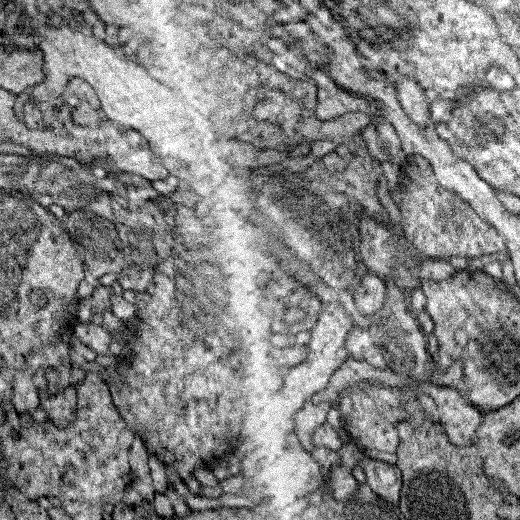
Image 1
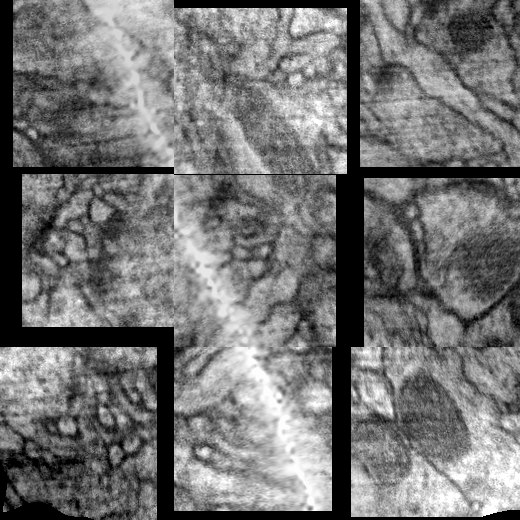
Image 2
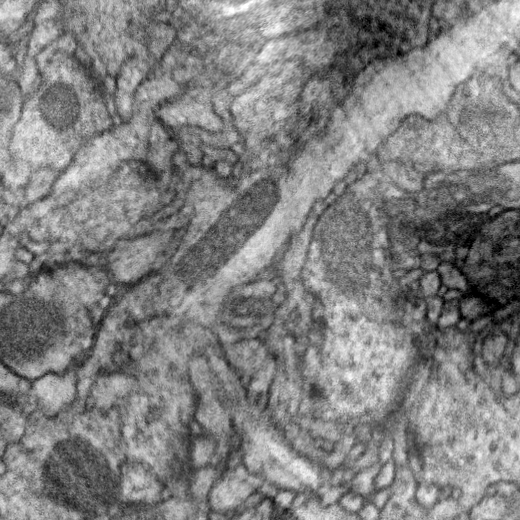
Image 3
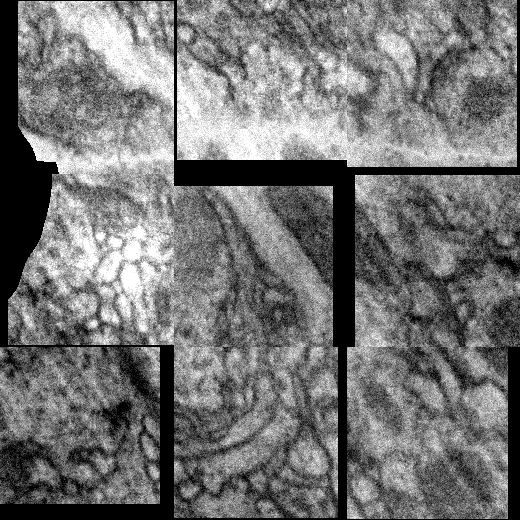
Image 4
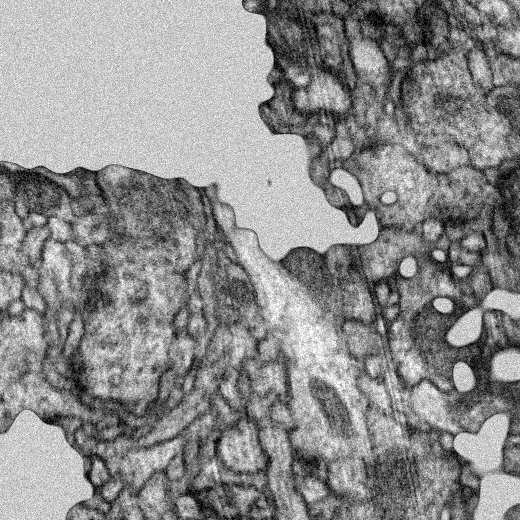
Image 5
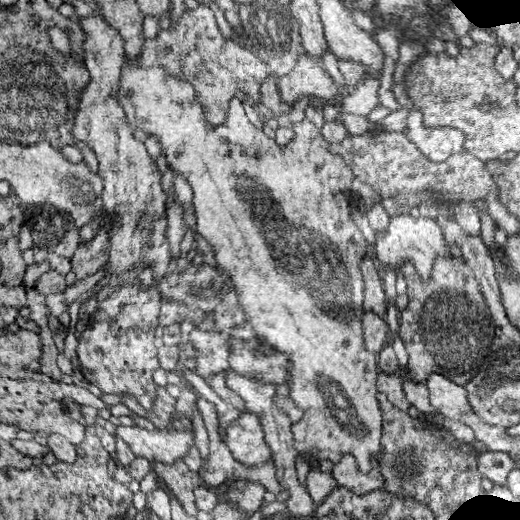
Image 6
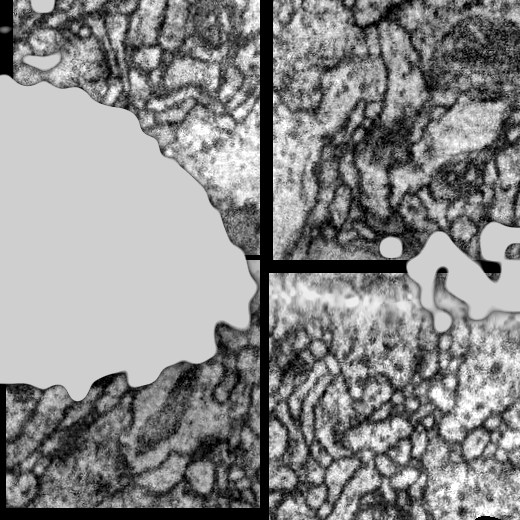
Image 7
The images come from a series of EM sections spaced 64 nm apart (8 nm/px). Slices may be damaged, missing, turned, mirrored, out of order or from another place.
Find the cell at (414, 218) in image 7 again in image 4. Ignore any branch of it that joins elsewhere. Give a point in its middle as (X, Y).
(161, 240)

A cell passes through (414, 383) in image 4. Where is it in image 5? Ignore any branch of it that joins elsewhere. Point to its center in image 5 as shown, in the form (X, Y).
(376, 391)

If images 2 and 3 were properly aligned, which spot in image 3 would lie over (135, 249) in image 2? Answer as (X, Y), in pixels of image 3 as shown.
(398, 316)

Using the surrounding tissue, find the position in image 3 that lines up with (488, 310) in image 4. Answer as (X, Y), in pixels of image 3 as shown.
(72, 309)

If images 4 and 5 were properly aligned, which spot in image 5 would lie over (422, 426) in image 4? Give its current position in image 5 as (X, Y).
(367, 423)

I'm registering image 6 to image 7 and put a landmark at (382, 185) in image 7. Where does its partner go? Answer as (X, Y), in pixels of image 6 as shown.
(135, 221)

